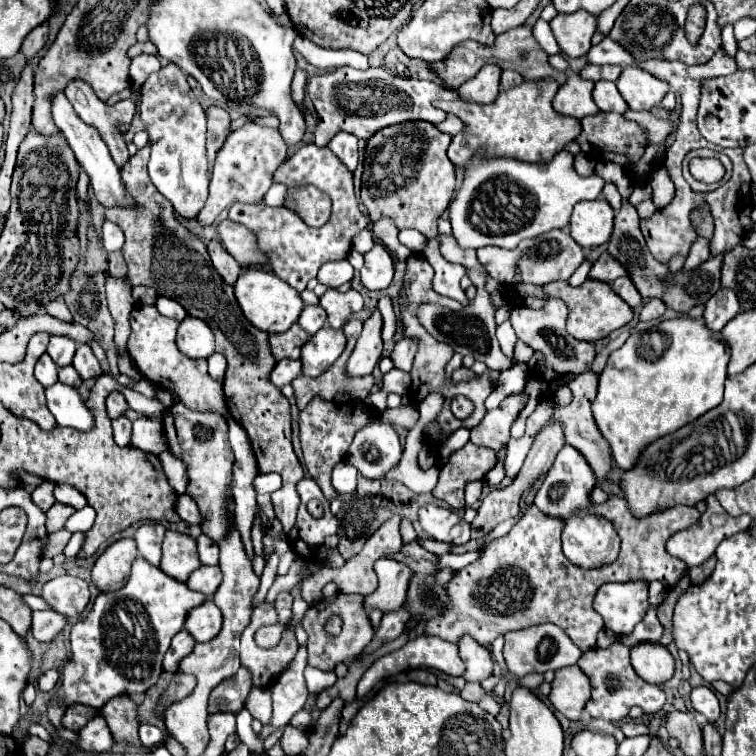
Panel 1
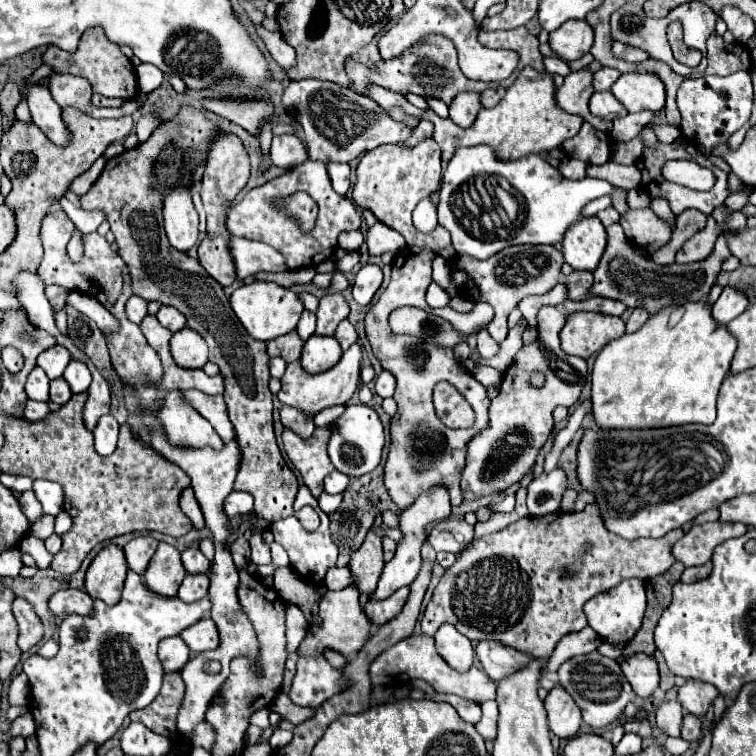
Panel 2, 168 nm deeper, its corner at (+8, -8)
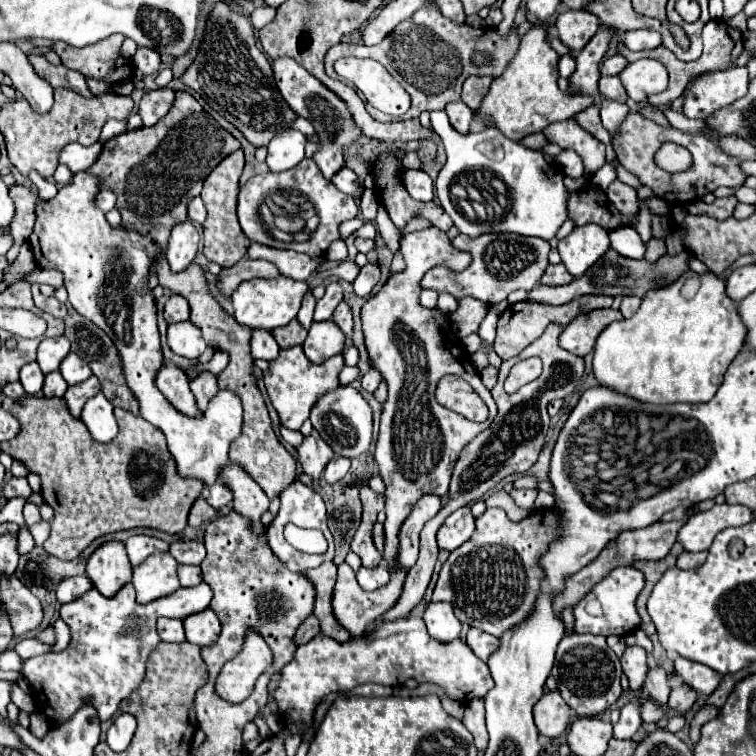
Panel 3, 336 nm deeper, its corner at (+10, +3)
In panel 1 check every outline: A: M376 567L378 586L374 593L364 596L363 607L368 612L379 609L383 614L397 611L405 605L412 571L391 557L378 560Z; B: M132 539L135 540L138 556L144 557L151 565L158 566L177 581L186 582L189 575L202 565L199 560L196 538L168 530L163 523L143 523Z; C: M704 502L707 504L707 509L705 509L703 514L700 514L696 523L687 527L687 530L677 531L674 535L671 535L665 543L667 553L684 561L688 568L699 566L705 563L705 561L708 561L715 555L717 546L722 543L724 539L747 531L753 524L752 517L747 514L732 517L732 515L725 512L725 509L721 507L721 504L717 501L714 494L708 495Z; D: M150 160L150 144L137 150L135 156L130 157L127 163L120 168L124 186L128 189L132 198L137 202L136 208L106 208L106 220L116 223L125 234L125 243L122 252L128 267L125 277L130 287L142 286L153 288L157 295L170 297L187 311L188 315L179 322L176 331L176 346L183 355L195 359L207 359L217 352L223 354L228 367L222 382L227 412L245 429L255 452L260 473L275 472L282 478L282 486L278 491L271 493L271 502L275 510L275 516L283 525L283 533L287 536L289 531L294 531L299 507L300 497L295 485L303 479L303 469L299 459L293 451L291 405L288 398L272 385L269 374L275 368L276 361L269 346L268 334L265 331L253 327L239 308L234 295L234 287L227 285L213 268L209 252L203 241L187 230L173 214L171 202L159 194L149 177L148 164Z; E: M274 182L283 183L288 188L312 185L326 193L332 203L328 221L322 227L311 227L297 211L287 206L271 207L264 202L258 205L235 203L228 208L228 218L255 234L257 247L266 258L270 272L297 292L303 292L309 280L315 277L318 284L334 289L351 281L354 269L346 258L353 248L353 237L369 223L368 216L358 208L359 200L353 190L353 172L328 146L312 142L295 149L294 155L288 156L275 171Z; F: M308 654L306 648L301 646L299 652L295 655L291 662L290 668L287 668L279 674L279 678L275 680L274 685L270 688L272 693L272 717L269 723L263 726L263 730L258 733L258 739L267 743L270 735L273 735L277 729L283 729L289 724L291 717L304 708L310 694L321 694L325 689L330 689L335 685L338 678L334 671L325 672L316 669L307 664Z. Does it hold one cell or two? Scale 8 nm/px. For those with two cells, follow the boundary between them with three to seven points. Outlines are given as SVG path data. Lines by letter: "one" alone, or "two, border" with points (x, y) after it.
A: one
B: two, border (167, 529), (162, 538), (161, 557), (158, 565)
C: one
D: two, border (188, 315), (191, 314), (201, 319), (212, 331), (216, 351)
E: two, border (345, 258), (325, 262), (318, 269), (316, 276)
F: two, border (307, 664), (303, 669), (303, 677), (306, 689), (310, 693)

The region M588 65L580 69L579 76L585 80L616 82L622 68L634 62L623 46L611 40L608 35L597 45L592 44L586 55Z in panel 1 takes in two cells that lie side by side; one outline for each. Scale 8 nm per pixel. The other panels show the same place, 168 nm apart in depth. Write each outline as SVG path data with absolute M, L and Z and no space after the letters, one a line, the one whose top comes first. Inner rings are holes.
M608 35L597 45L592 44L586 55L588 64L630 66L633 57L623 46L611 40Z
M588 64L578 72L579 76L585 80L592 82L596 81L611 81L616 82L621 76L622 66L620 65L595 65Z

